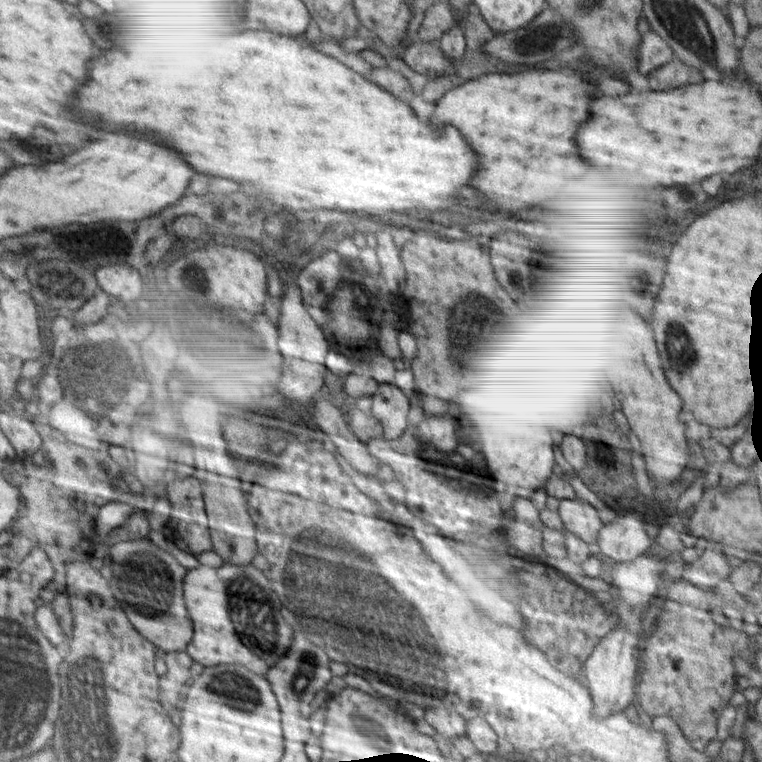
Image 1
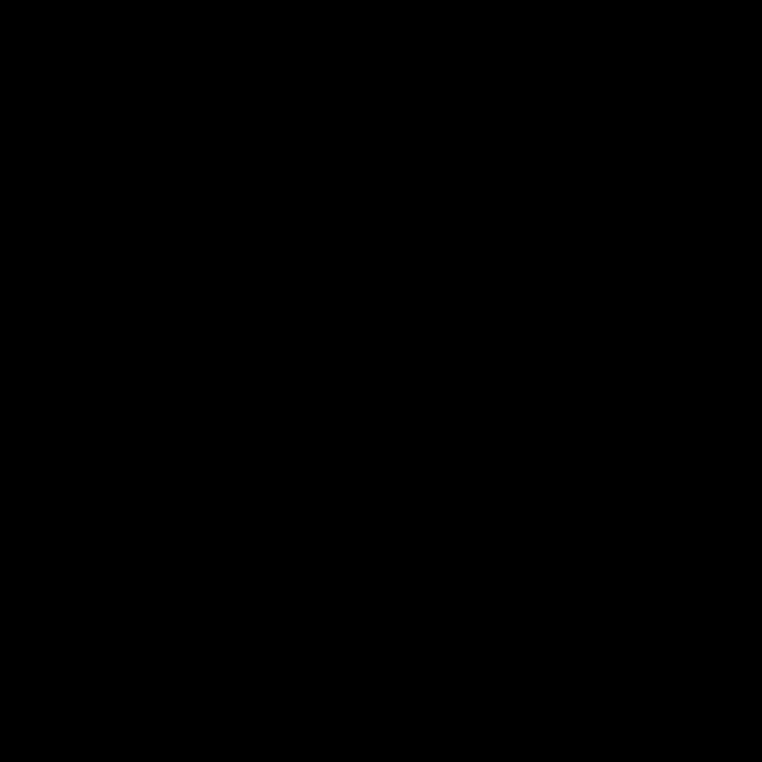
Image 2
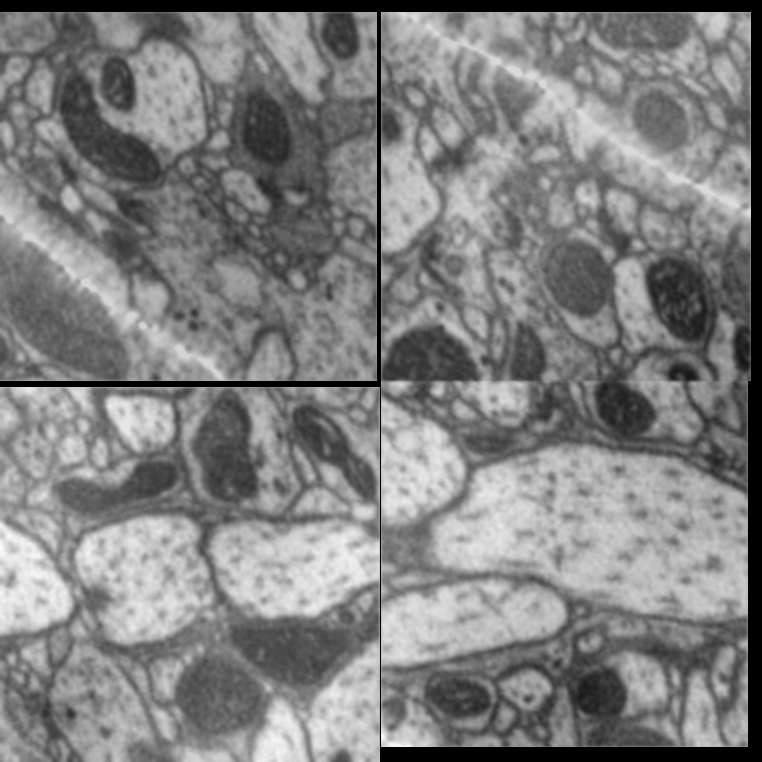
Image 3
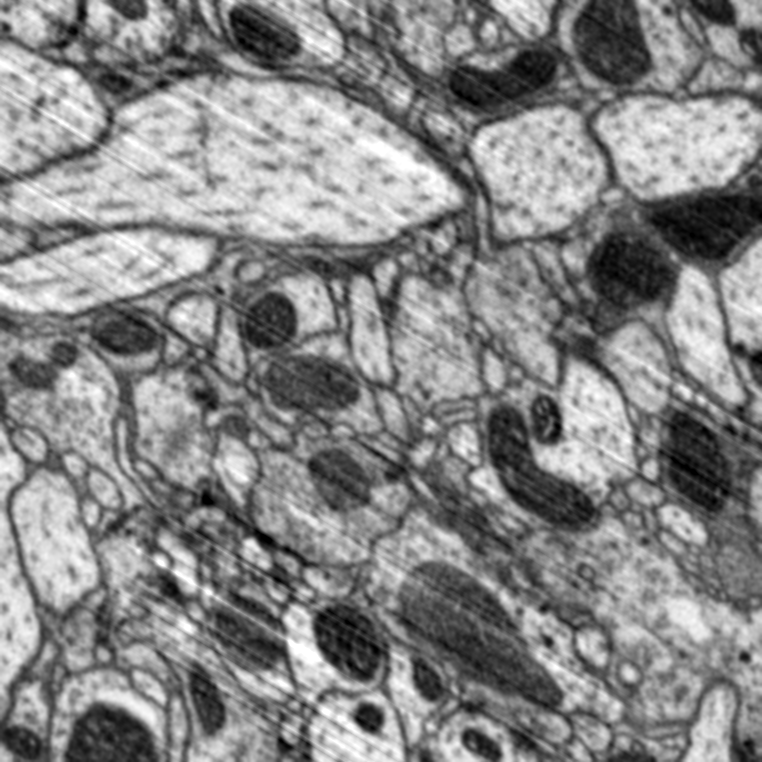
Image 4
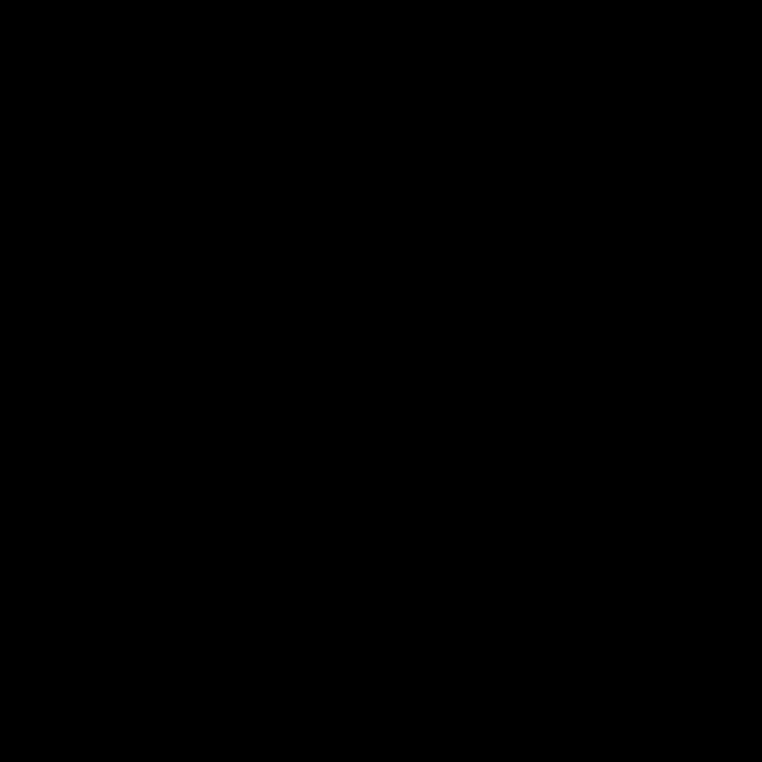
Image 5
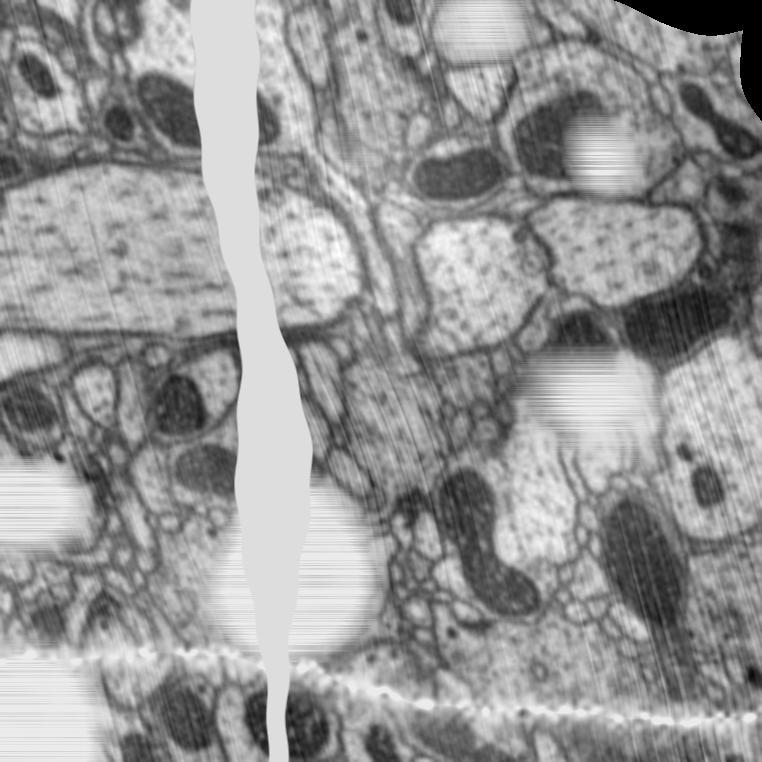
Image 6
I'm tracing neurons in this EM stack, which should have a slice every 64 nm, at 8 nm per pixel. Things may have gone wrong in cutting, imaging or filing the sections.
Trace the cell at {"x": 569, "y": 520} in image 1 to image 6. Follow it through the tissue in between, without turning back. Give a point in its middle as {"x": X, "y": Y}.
{"x": 631, "y": 625}

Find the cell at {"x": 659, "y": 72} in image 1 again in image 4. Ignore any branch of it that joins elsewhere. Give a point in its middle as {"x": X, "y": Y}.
{"x": 717, "y": 76}

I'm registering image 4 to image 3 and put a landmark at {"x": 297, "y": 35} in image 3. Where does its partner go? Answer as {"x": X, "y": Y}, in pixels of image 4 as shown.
{"x": 718, "y": 363}

